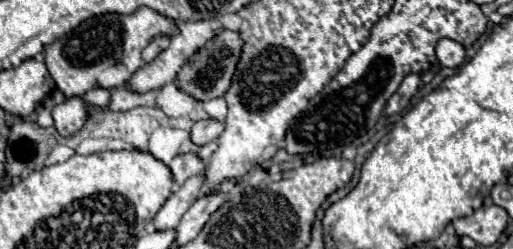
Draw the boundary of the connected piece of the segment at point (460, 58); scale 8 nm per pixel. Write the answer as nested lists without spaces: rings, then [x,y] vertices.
[[[440,40],[436,46],[436,56],[442,68],[458,68],[466,60],[466,50],[462,44],[456,44],[454,40]]]

